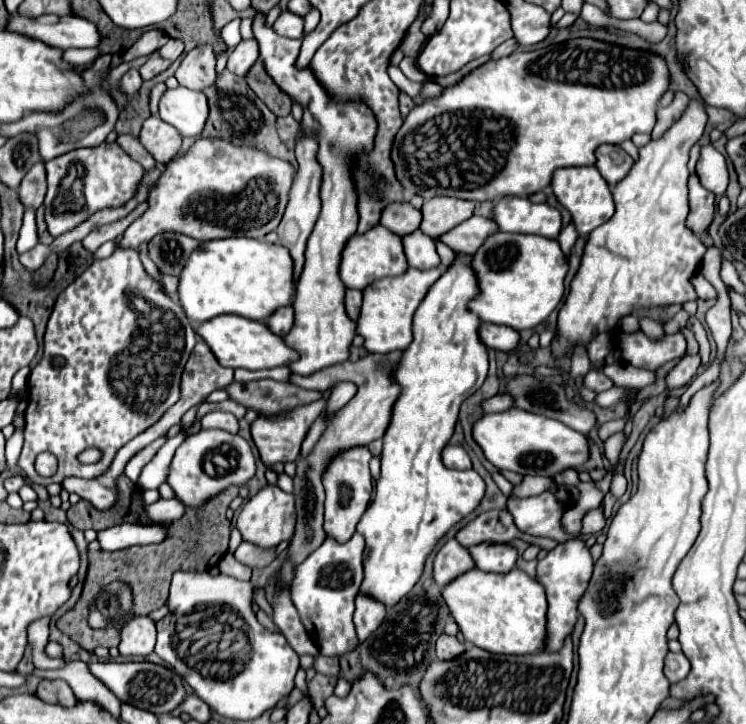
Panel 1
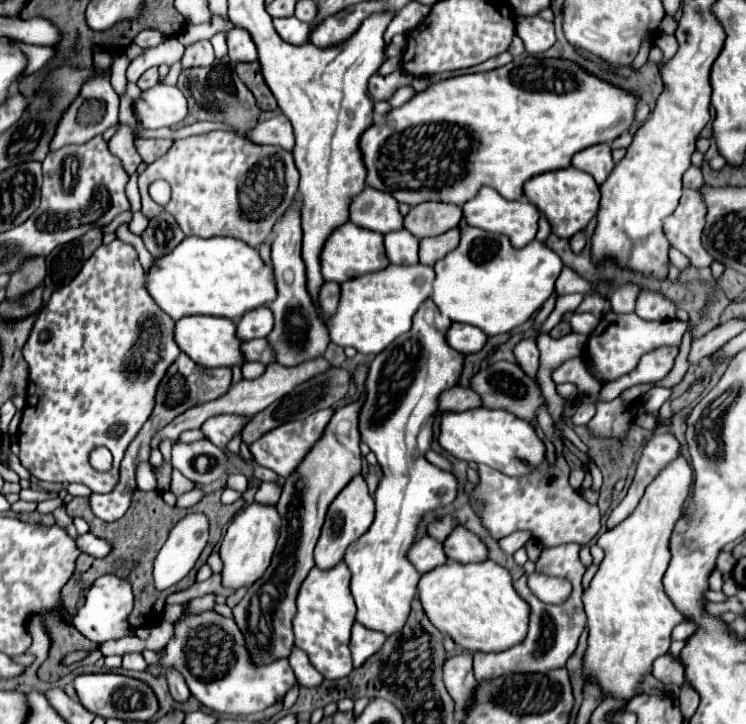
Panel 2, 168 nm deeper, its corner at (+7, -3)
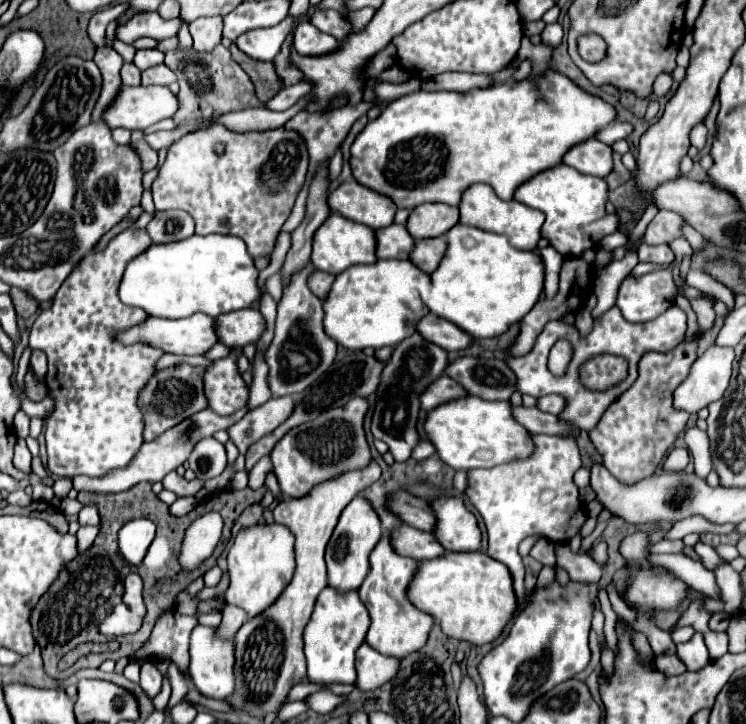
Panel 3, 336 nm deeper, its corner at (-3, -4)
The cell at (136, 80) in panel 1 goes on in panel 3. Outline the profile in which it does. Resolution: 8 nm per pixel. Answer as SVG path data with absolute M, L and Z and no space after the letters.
M157 48L153 50L137 50L135 52L135 58L133 58L133 64L139 68L139 70L147 70L151 66L157 66L163 62L163 52L159 52Z

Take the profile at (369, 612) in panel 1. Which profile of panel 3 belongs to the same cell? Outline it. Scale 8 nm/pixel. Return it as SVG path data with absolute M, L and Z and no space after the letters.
M363 644L357 650L357 688L363 692L371 692L373 688L381 688L387 680L399 672L399 660L383 656L375 652L371 646Z

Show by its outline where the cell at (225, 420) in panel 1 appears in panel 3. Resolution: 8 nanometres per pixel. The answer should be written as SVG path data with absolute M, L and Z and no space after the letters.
M291 396L271 398L267 400L267 404L247 412L243 420L239 420L227 432L231 434L231 440L239 448L239 452L245 454L251 442L257 442L259 438L271 434L279 424L283 424L283 420L291 416L291 408L295 408Z

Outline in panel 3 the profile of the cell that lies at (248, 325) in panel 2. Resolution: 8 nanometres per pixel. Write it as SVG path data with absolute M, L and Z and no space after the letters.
M255 308L227 312L227 316L215 318L215 328L219 328L219 342L229 348L243 348L249 342L257 342L265 324L263 316Z

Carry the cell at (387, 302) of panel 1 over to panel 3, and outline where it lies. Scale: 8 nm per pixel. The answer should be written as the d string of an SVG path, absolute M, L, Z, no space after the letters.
M377 260L375 264L355 264L335 276L327 300L323 300L323 328L337 344L349 350L367 346L395 346L415 332L415 324L429 312L421 302L419 290L431 284L429 274L415 268L409 260Z

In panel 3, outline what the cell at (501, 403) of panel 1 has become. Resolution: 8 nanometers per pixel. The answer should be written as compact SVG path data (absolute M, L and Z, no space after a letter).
M441 376L439 380L435 380L435 384L427 386L423 396L419 396L419 402L421 402L423 410L433 410L439 404L445 404L445 402L461 398L461 396L467 396L467 392L449 376Z

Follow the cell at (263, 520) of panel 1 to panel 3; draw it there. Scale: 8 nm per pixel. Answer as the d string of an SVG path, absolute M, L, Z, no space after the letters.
M257 524L245 528L237 534L233 548L229 550L229 588L225 592L227 604L233 604L247 612L247 618L255 618L259 612L265 612L287 588L295 572L295 550L293 536L281 524Z

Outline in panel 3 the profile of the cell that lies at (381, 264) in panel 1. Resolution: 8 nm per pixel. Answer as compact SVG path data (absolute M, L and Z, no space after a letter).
M329 214L329 218L317 228L313 236L313 252L311 264L317 270L339 274L353 264L373 264L375 256L375 232L371 228L363 228L363 224L355 224L353 220L345 220L339 214Z

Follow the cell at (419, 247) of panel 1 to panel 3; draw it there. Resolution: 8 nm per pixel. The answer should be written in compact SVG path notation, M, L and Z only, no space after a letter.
M389 224L389 228L379 228L375 232L375 254L377 258L399 258L407 260L409 250L413 248L415 240L407 234L407 228L403 224Z

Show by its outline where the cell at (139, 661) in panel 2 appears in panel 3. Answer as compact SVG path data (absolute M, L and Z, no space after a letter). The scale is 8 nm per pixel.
M145 662L141 666L141 688L143 692L149 696L149 698L155 698L159 692L161 692L161 686L163 686L163 674L155 668L155 664L151 662Z

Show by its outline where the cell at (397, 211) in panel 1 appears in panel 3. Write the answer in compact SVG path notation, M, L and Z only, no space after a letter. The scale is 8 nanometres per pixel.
M341 182L331 194L329 194L329 208L353 222L365 224L373 230L385 228L393 224L393 216L397 212L397 206L391 198L381 196L359 182Z

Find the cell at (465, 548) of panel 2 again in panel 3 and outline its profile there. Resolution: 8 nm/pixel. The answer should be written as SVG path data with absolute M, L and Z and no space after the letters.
M437 496L431 508L435 508L435 516L439 516L433 534L447 552L473 552L481 548L477 518L465 508L461 498Z

